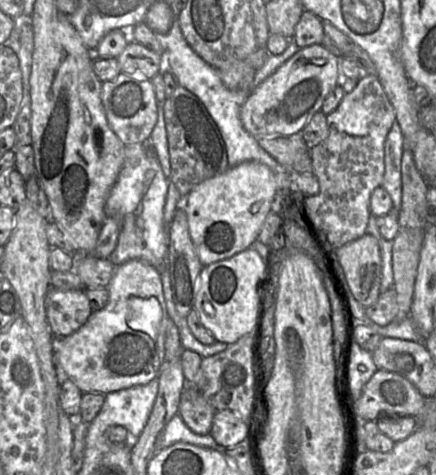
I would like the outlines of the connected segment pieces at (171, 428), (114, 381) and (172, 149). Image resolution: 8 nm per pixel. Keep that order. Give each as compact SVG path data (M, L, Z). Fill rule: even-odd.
M179 414L173 416L164 428L156 442L156 452L165 449L177 442L185 442L225 452L227 448L218 445L211 434L199 435L194 433L183 421Z
M139 259L129 260L116 267L114 275L106 288L109 294L106 306L99 311L93 312L86 323L73 334L55 339L54 363L56 367L59 368L63 379L71 380L83 394L100 393L106 395L122 389L145 385L158 377L161 366L165 361L166 327L169 315L163 294L161 274L158 270L145 261Z
M176 86L172 95L164 101L170 177L180 195L185 197L199 183L224 173L228 168L225 143L221 133L201 100L192 92Z

